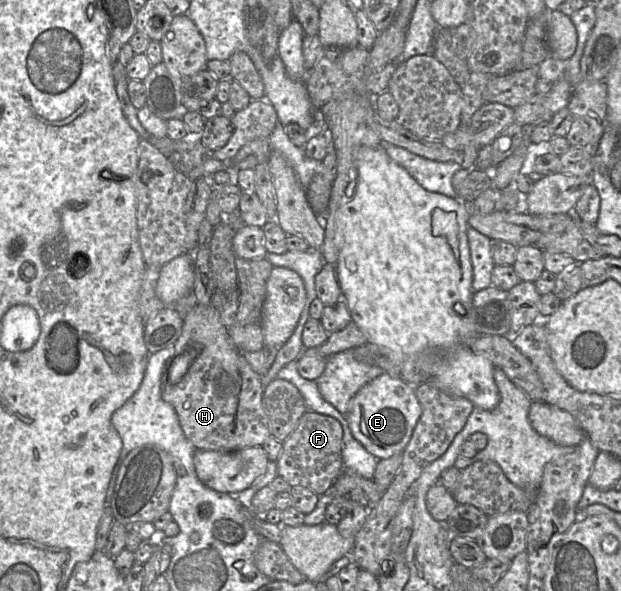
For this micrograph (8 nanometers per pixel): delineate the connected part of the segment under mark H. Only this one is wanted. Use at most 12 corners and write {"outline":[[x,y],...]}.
{"outline":[[212,305],[173,345],[194,356],[162,398],[195,449],[271,436],[261,375]]}

